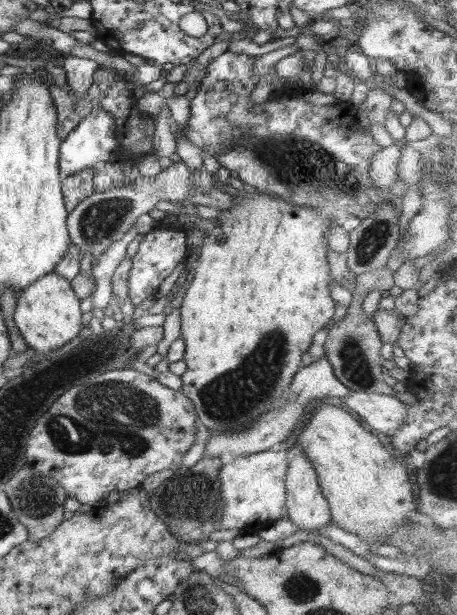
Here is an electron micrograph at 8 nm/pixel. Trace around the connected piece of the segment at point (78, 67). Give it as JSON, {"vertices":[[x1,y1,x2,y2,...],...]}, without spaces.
{"vertices":[[70,54,62,56,61,61,74,100,84,100,88,88,92,86,94,73,100,68,99,64,92,59,79,58]]}

